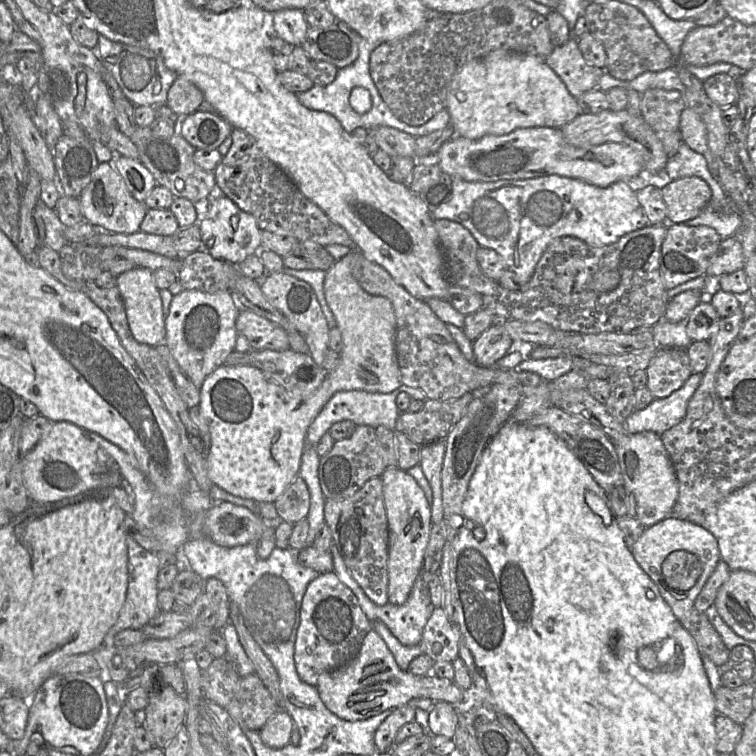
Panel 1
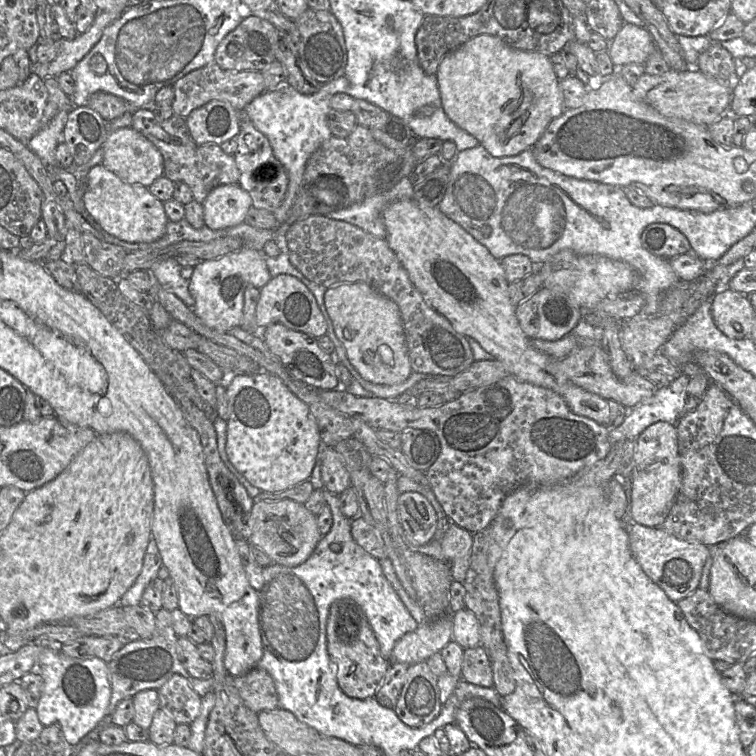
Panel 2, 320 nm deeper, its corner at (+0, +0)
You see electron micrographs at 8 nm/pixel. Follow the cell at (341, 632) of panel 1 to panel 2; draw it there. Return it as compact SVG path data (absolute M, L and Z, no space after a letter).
M352 600L335 601L329 610L326 637L327 650L336 665L340 689L351 698L375 697L390 663L382 657L379 643L361 608Z

